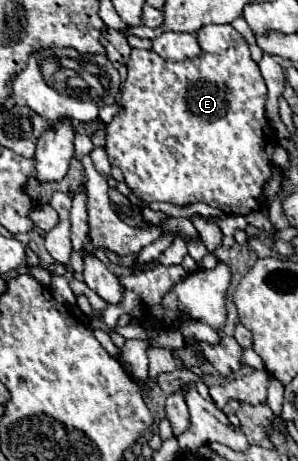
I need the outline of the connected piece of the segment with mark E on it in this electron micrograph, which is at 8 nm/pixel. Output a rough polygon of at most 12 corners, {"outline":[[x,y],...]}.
{"outline":[[230,24],[132,50],[110,164],[148,202],[264,204],[266,84]]}

